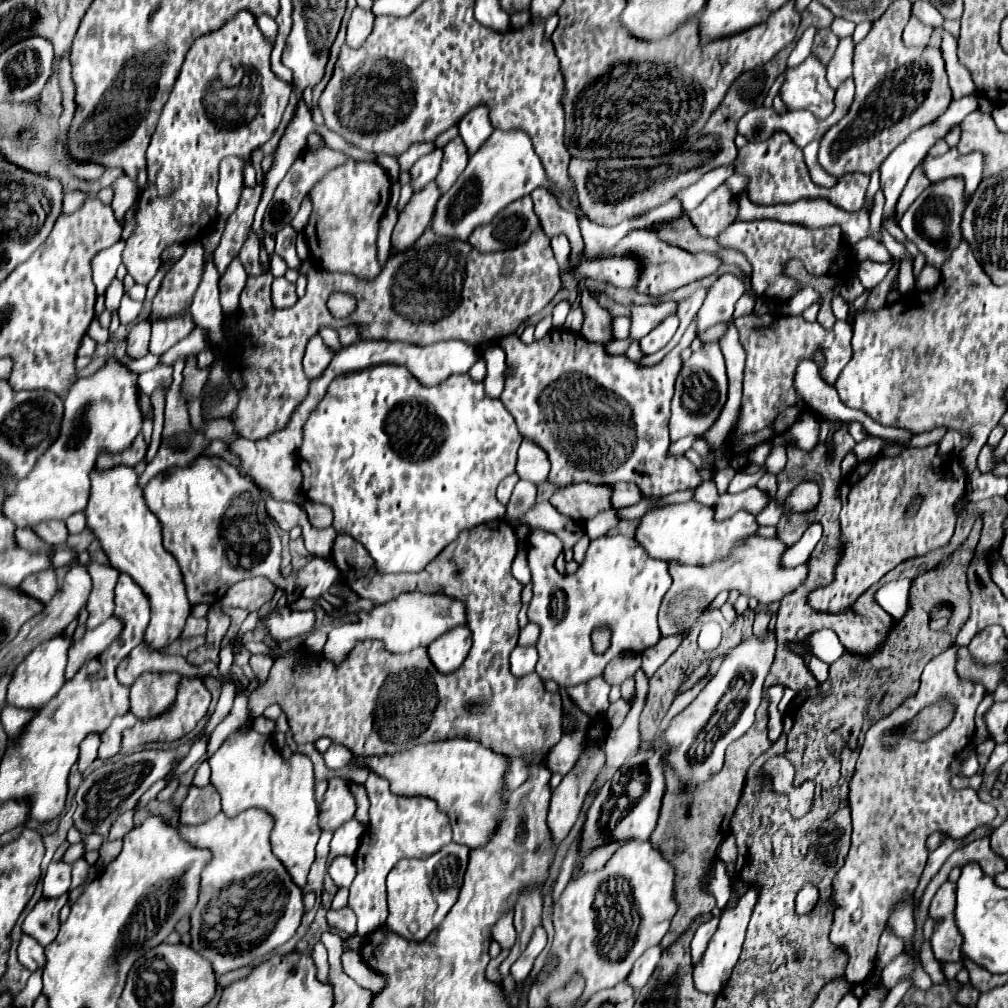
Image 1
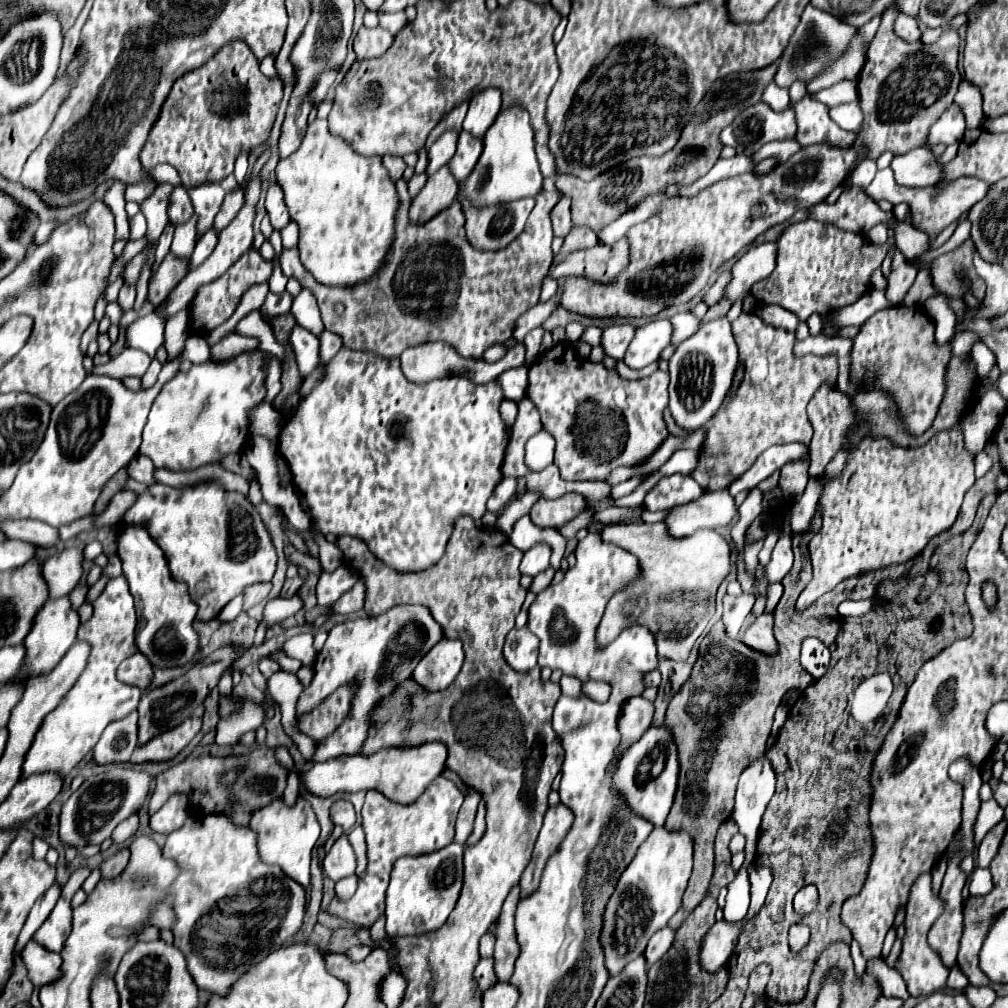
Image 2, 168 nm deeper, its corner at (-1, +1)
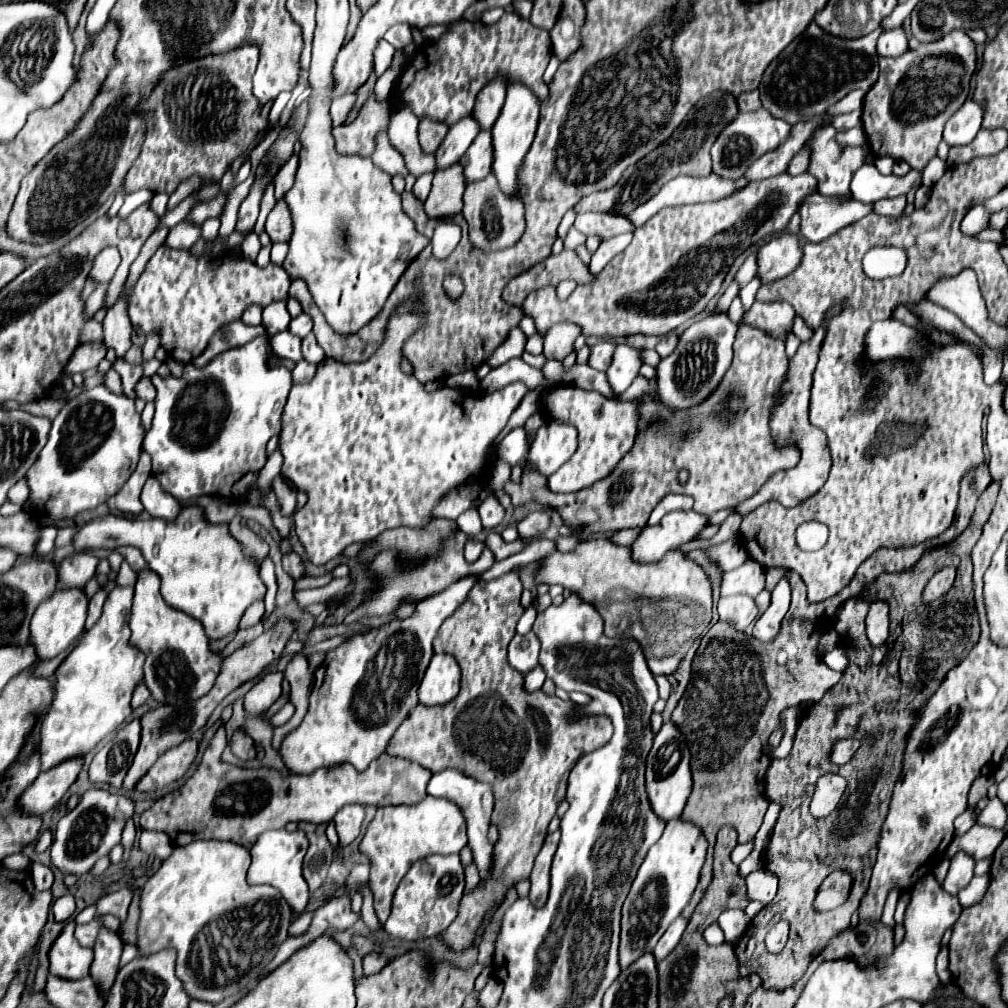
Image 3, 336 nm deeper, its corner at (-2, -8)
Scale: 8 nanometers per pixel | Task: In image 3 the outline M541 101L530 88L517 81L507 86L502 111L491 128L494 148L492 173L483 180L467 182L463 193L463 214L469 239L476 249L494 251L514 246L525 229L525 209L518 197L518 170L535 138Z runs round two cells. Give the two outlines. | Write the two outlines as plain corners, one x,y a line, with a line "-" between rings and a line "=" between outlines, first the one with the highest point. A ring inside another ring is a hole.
517,81
509,83
502,111
491,128
494,148
492,173
506,195
518,197
518,170
535,138
540,112
541,101
535,92
=
493,173
483,180
467,182
461,213
468,224
470,242
476,249
494,251
511,248
522,237
526,226
525,209
520,197
501,191

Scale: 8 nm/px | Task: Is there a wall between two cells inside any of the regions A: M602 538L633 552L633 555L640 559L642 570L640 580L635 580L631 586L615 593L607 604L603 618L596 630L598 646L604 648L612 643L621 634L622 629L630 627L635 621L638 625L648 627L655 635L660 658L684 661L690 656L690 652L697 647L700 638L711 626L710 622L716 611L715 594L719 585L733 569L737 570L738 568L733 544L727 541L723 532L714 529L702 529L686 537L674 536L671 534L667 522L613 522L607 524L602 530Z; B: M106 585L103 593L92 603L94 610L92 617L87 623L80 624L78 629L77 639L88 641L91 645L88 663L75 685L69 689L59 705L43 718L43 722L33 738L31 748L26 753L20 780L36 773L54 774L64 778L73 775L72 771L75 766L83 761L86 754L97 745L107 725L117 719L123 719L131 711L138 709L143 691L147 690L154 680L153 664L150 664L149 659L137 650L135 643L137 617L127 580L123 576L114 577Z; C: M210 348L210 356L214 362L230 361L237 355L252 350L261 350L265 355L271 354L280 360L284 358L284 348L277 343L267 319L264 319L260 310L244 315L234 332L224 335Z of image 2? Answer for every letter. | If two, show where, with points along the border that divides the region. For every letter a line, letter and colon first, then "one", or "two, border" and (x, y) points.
A: one
B: two, border (137, 651), (126, 657), (118, 665), (115, 676), (119, 680), (130, 683), (142, 691)
C: two, border (234, 332), (255, 338), (258, 349)

